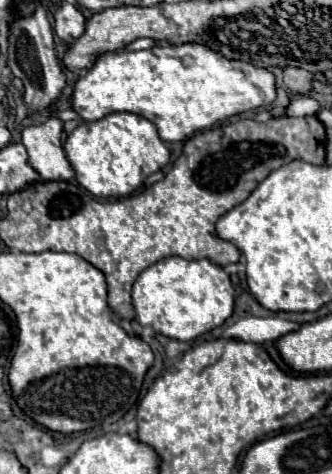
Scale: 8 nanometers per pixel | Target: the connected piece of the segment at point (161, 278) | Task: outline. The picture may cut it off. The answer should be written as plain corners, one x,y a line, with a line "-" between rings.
166,257
150,265
132,285
132,305
136,321
150,325
158,335
190,341
220,327
234,311
234,287
222,267
208,259
188,261
182,257

